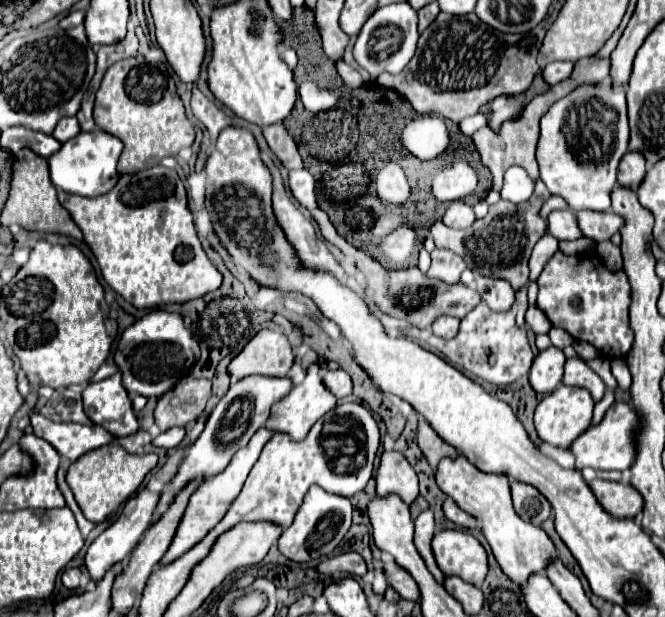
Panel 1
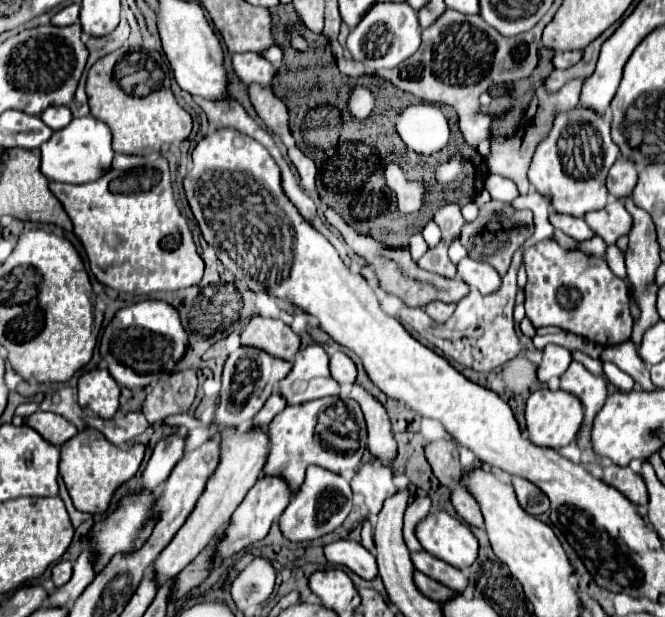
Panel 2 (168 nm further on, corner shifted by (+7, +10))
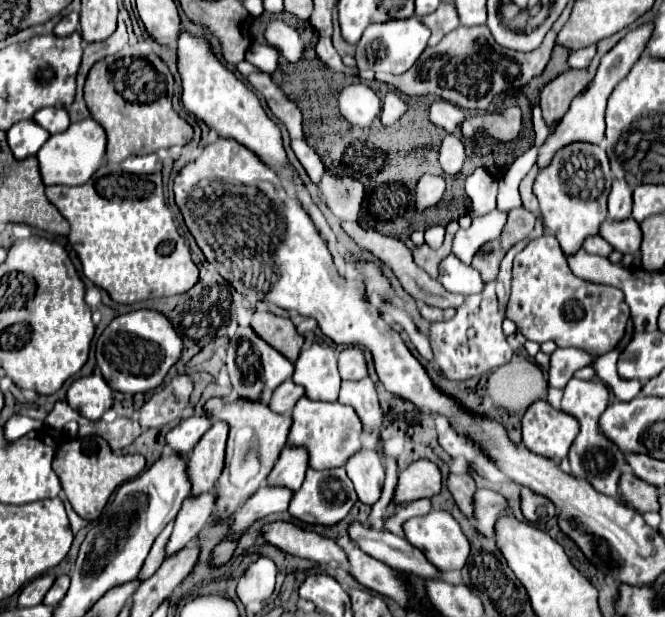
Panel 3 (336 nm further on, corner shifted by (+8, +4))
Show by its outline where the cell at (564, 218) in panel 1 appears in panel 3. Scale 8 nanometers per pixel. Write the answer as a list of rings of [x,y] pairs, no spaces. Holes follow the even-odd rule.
[[[592,236],[584,240],[584,250],[590,254],[598,254],[598,256],[608,256],[614,248],[600,236]]]

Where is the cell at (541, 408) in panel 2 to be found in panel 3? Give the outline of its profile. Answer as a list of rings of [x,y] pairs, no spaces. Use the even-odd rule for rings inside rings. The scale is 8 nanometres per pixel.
[[[536,400],[522,418],[522,442],[540,456],[562,460],[578,434],[578,422],[570,414]]]

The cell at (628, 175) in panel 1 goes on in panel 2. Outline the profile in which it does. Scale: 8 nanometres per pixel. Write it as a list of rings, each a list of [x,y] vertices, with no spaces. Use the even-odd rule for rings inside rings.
[[[619,158],[607,176],[609,194],[615,196],[617,200],[625,200],[631,196],[635,184],[637,184],[637,170],[633,168],[633,164],[629,164],[629,160]]]

